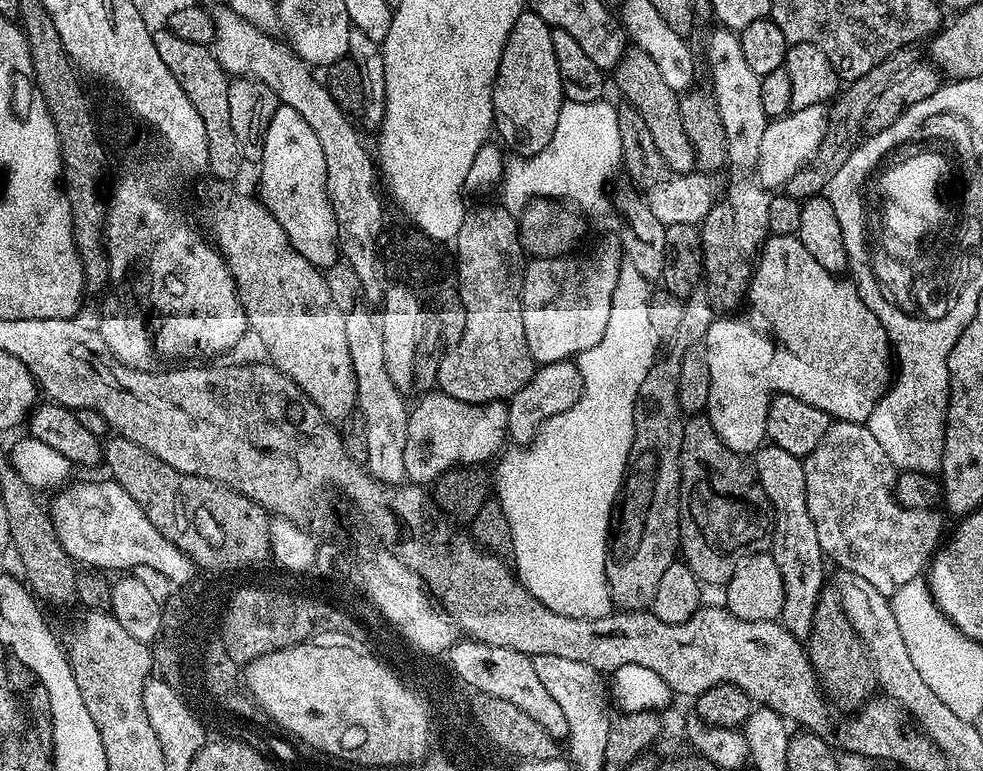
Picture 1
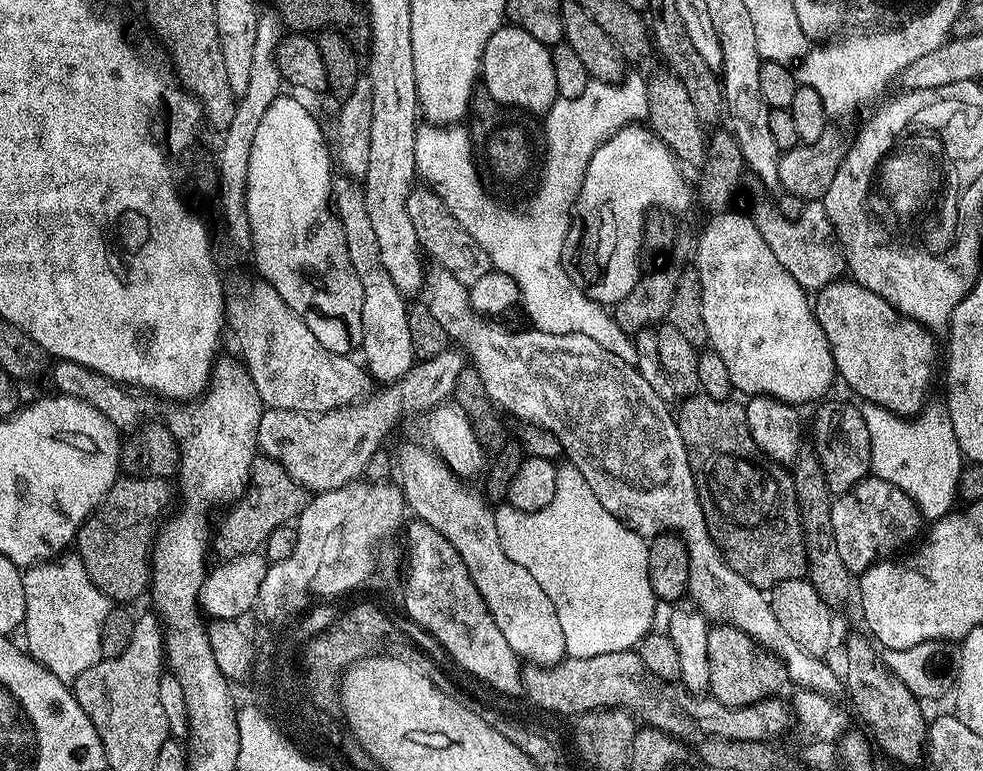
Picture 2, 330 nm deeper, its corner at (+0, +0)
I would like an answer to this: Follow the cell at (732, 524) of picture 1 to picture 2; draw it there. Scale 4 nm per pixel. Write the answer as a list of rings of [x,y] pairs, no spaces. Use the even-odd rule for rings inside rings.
[[[693,394],[687,399],[683,401],[684,404],[680,408],[680,412],[678,411],[678,415],[676,416],[676,425],[678,426],[678,430],[682,434],[682,442],[686,446],[686,450],[688,451],[688,461],[690,462],[690,470],[692,471],[692,477],[694,478],[694,482],[696,483],[696,489],[698,490],[698,498],[700,499],[700,505],[702,506],[702,514],[706,518],[706,526],[710,530],[710,538],[714,538],[714,542],[718,546],[718,550],[722,554],[722,558],[725,562],[735,570],[738,574],[742,574],[742,578],[746,578],[746,582],[750,582],[754,586],[758,586],[759,588],[763,588],[765,590],[771,590],[773,588],[777,588],[782,582],[786,582],[787,580],[802,580],[805,579],[808,575],[808,554],[806,552],[806,546],[804,545],[804,522],[802,519],[802,515],[800,513],[800,503],[798,502],[798,498],[796,497],[796,487],[794,486],[794,482],[792,481],[792,473],[789,471],[787,467],[783,464],[778,464],[776,461],[771,460],[769,456],[764,455],[764,451],[760,449],[758,446],[758,442],[754,442],[754,438],[750,434],[750,426],[748,425],[748,419],[746,418],[746,410],[744,409],[744,404],[738,402],[735,404],[735,399],[729,398],[726,400],[715,400],[714,398],[710,398],[709,396],[703,394]]]

